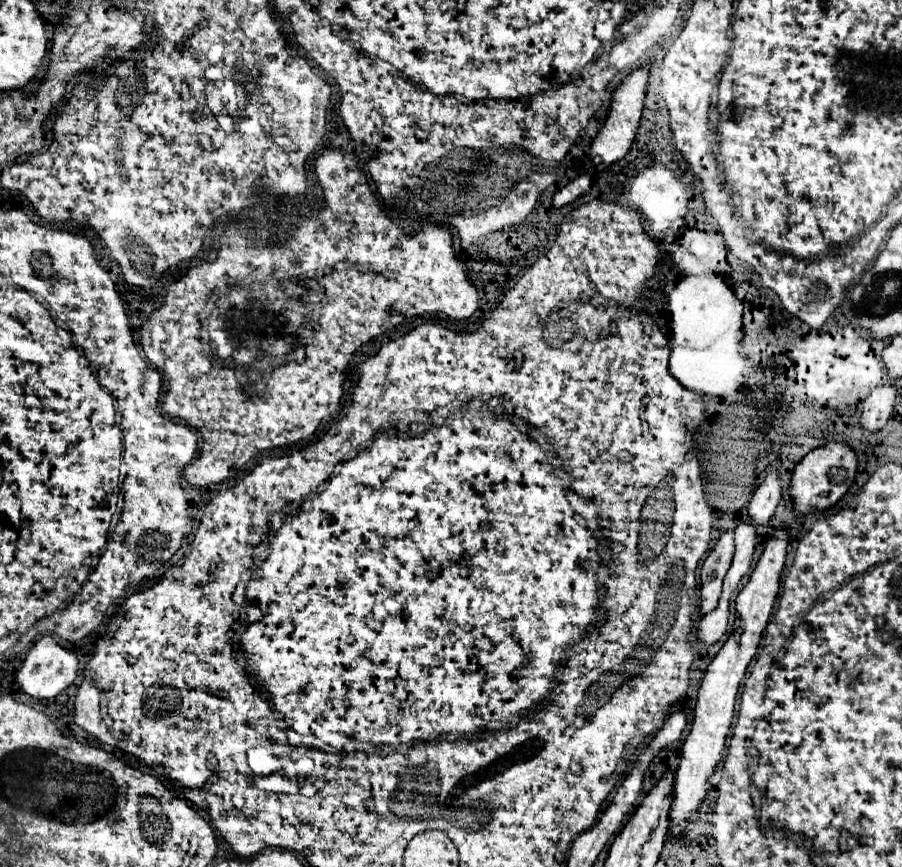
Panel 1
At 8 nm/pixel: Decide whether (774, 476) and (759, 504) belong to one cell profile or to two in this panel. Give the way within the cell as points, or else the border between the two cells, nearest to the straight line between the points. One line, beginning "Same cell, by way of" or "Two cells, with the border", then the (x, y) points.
Same cell, by way of (767, 489)

